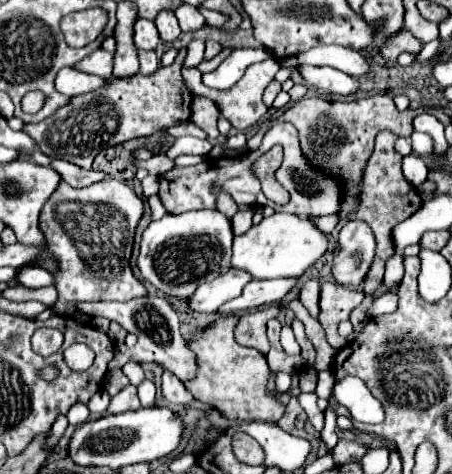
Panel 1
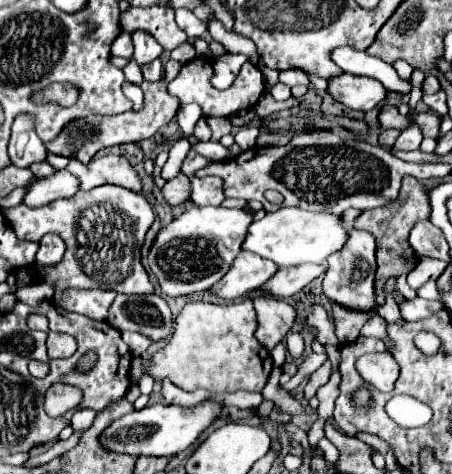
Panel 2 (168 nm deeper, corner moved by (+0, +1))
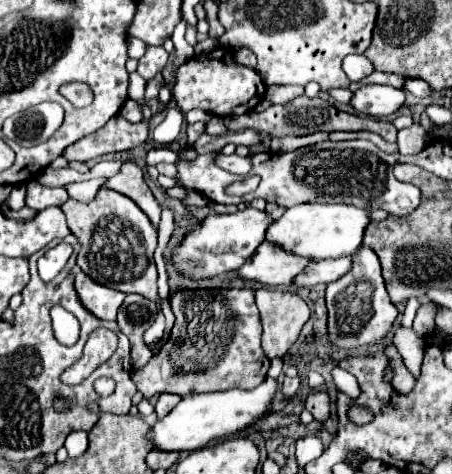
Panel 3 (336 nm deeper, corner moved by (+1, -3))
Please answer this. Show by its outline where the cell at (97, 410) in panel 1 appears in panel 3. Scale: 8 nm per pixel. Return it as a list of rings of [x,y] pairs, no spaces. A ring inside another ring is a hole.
[[[72,432],[68,438],[66,438],[66,444],[64,448],[68,450],[68,456],[70,458],[78,458],[86,452],[88,448],[88,434],[86,432]]]

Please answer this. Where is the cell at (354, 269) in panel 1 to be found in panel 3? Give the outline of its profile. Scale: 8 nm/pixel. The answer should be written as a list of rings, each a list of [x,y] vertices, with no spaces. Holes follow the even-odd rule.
[[[362,246],[360,252],[354,254],[354,268],[346,276],[342,276],[342,280],[328,284],[326,308],[328,340],[338,350],[358,350],[364,346],[374,346],[388,336],[398,316],[398,310],[388,298],[384,278],[380,274],[380,262],[370,248]]]

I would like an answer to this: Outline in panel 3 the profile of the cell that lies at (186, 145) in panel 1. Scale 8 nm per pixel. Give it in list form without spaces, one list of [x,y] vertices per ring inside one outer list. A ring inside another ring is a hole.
[[[218,154],[216,156],[216,164],[232,174],[238,174],[238,176],[248,176],[248,172],[252,170],[252,162],[250,162],[250,156],[246,158],[240,158],[238,154],[230,154],[230,156],[224,156],[224,154]]]

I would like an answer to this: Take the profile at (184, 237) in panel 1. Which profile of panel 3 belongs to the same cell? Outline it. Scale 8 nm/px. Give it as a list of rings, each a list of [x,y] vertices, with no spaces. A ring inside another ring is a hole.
[[[252,206],[240,208],[234,214],[214,214],[208,216],[186,240],[174,250],[174,262],[180,272],[192,276],[194,280],[212,278],[228,270],[238,270],[266,240],[266,230],[274,218],[268,212],[254,210]]]

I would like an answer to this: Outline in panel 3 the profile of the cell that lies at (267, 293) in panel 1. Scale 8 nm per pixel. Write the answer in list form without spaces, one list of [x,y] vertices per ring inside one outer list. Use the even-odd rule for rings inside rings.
[[[340,256],[340,258],[330,258],[330,260],[320,260],[310,264],[298,280],[294,280],[296,286],[306,288],[306,286],[316,286],[316,284],[330,284],[340,280],[352,270],[352,256]]]

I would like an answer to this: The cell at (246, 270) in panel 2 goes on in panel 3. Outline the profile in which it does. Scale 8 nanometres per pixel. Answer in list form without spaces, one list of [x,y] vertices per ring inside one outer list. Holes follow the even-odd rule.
[[[266,240],[238,272],[242,278],[256,280],[266,286],[288,286],[310,262],[312,258],[298,256]]]

